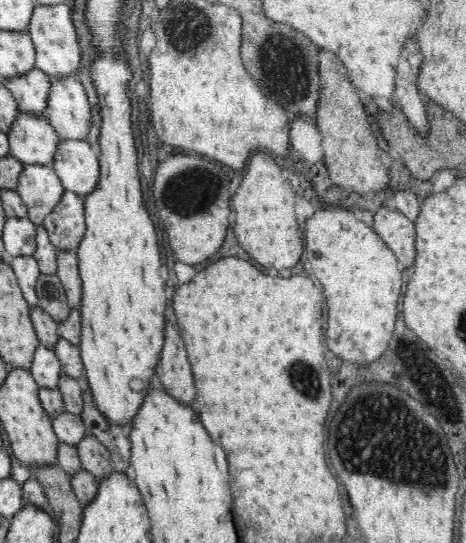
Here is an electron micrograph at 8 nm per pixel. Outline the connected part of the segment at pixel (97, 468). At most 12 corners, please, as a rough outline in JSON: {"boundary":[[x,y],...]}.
{"boundary":[[92,434],[76,444],[82,468],[98,480],[114,470],[107,447]]}

